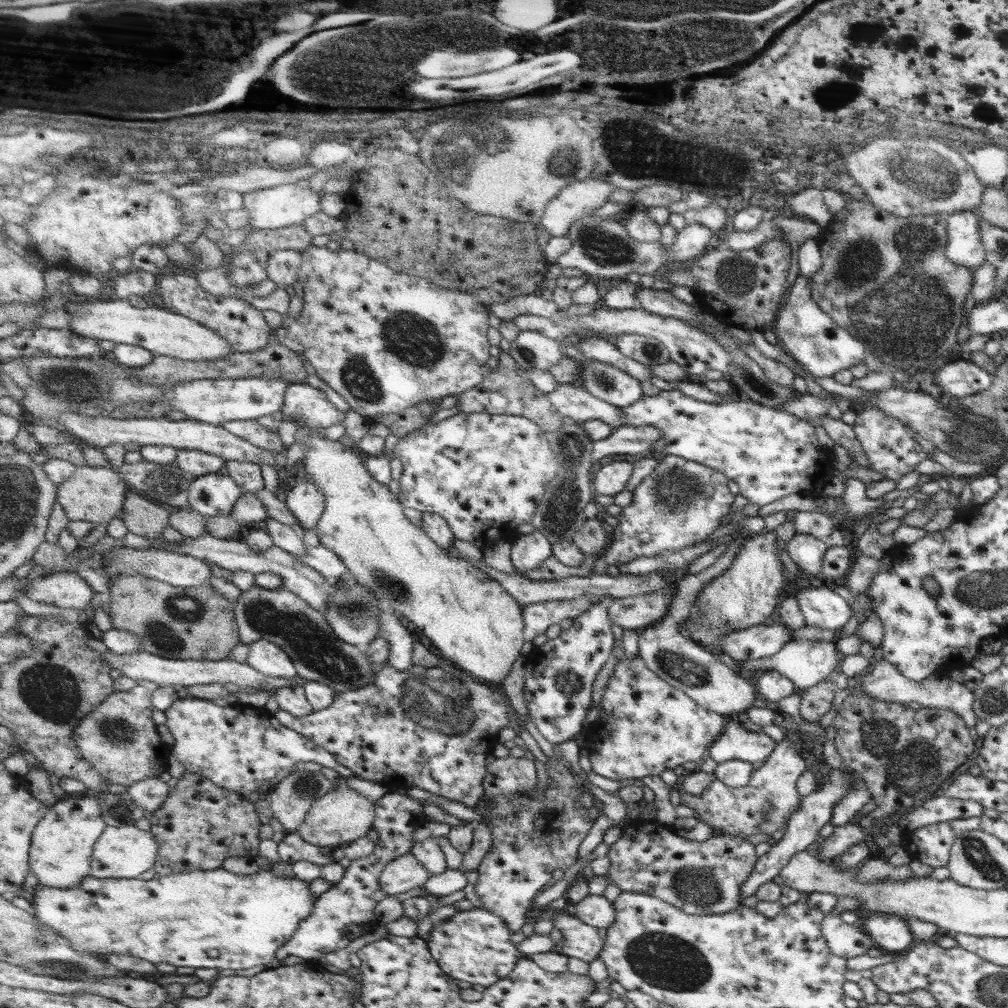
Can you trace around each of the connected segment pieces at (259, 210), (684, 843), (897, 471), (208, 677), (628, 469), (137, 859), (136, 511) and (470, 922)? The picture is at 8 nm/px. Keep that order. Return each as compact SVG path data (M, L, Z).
M289 183L277 186L276 188L267 188L248 192L243 195L244 207L250 216L252 224L259 230L262 229L281 229L292 225L302 225L306 218L322 212L320 197L323 192L316 192L310 187L300 187L296 183Z
M642 818L628 821L622 828L623 834L618 842L609 850L609 858L612 869L608 877L609 882L620 885L623 891L648 893L676 905L688 914L717 915L724 912L732 912L740 907L740 887L748 875L755 869L758 858L755 854L755 846L748 841L734 835L713 834L702 842L684 838L676 833L672 826L665 825L658 820L644 821Z
M876 407L865 408L861 413L857 413L853 430L856 434L856 440L862 446L862 452L866 454L870 469L876 470L882 474L884 480L898 480L912 472L916 468L916 464L920 464L922 460L926 460L927 454L924 449L914 439L912 432L908 432L906 422L898 420L896 417L884 413L882 409Z
M140 651L136 653L128 654L116 654L110 653L108 655L102 655L102 658L114 666L116 670L122 670L125 676L128 676L136 681L139 680L152 680L159 684L161 687L166 685L172 685L179 687L187 687L200 683L236 683L242 685L242 687L264 687L271 688L271 690L278 690L282 687L292 687L296 682L293 678L272 678L272 676L266 676L259 670L256 670L252 664L248 661L246 663L237 662L232 659L222 660L184 660L184 659L169 659L157 654L152 654L148 651Z
M614 462L604 465L595 475L599 493L616 496L626 490L630 479L635 474L632 462Z
M135 825L108 826L95 846L91 876L100 879L140 879L142 874L155 869L159 860L160 844L152 831L145 831Z
M130 489L121 517L131 532L148 539L156 539L164 537L171 527L171 513L172 509L169 507Z
M484 907L460 911L460 914L433 929L429 946L450 976L486 988L510 976L524 957L524 952L520 952L520 943L512 942L512 930L508 924L496 912Z

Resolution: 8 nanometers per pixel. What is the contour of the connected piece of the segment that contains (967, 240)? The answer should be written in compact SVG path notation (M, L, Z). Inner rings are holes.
M975 210L955 212L948 216L945 254L953 264L974 270L985 262L986 248L981 242L978 224Z

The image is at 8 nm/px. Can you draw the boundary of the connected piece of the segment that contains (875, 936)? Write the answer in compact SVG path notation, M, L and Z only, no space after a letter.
M872 912L862 922L866 934L883 952L900 953L915 942L908 923L902 917Z

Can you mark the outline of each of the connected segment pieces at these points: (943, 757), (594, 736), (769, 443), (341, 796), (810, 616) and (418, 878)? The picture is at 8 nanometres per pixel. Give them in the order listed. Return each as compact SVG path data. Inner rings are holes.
M852 693L842 702L833 720L836 728L834 747L842 757L842 764L852 768L866 784L878 807L870 815L886 822L886 826L893 820L886 818L902 808L916 808L926 800L934 797L934 793L941 789L946 779L950 780L956 768L963 765L975 751L968 726L960 719L956 712L948 708L921 707L918 710L905 708L904 704L886 702L874 699L862 693Z
M642 656L619 661L603 695L602 705L604 707L602 717L594 726L587 729L586 748L590 753L589 759L593 770L613 781L660 776L663 772L683 766L690 761L700 765L706 748L722 735L725 722L728 720L720 713L700 706L684 692L684 689L666 682L647 665Z
M680 390L662 392L659 396L645 396L629 407L619 407L626 426L656 426L662 430L662 438L656 441L656 452L695 460L704 466L718 470L726 478L736 482L739 494L756 506L766 506L788 494L820 496L827 493L828 481L834 476L832 451L818 443L814 426L798 416L764 406L763 404L736 397L723 403L710 403L692 398Z
M344 785L335 792L330 792L323 798L316 800L312 810L308 813L308 819L296 831L300 832L300 836L304 836L304 840L308 840L312 844L331 848L342 847L347 842L353 843L367 836L370 829L376 828L376 815L378 814L376 814L375 804Z
M826 586L804 588L795 592L794 598L798 601L806 625L838 630L852 617L850 605Z
M414 854L402 856L385 868L380 877L382 890L389 896L398 896L414 888L425 886L432 874L415 858Z

